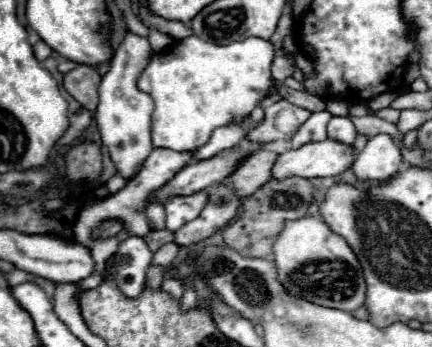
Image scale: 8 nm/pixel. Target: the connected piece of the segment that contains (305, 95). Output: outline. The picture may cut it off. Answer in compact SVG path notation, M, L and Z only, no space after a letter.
M272 87L270 93L278 91L286 101L302 107L302 109L308 109L308 111L324 111L326 109L326 99L320 97L320 95L314 95L314 93L308 93L308 91L292 91L288 87Z

